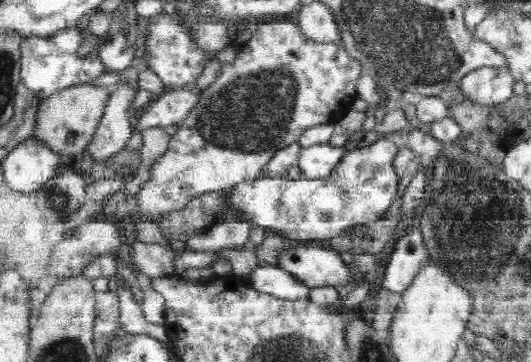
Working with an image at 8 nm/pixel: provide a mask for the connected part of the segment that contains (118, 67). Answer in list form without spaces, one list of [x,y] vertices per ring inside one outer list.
[[[121,31],[111,37],[109,41],[95,47],[96,60],[103,66],[103,73],[117,73],[130,68],[135,58],[136,49],[126,45],[126,32]]]

